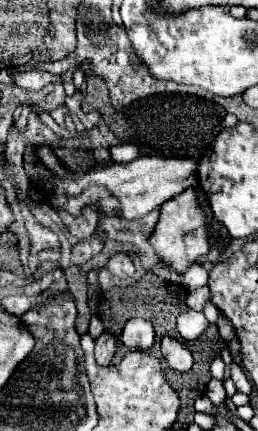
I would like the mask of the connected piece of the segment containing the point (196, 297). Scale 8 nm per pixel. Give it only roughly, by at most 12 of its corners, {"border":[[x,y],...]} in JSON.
{"border":[[209,286],[189,292],[185,304],[203,310],[211,298]]}

